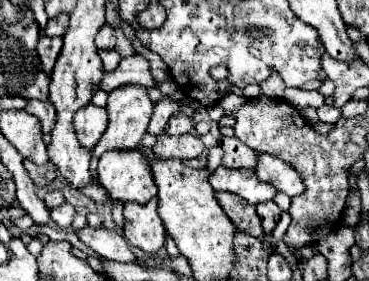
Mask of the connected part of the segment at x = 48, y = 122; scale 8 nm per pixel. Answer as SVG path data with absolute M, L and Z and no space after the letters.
M28 100L26 112L34 114L42 122L44 134L52 132L54 124L56 124L56 110L54 110L54 106L52 106L50 100L46 100L46 102L42 102L42 100Z

